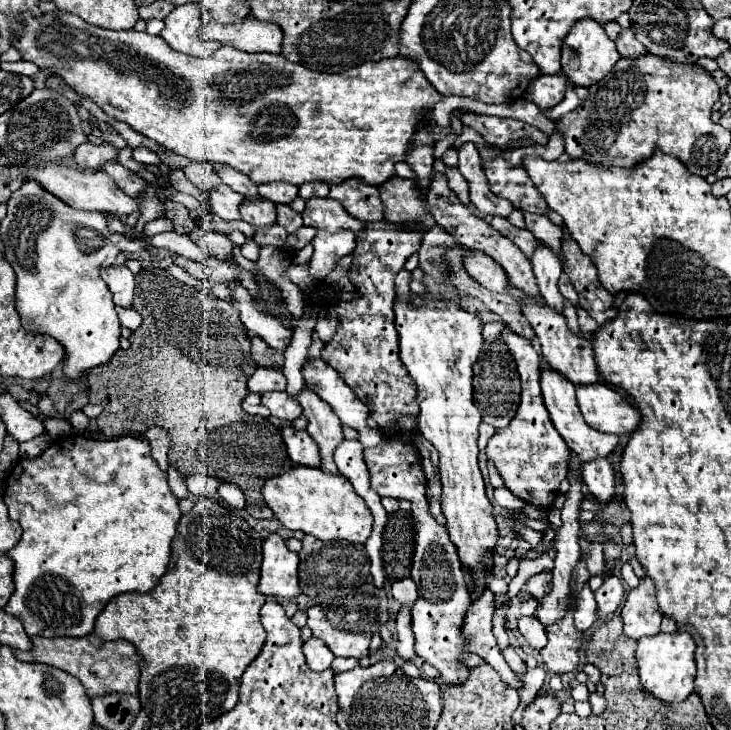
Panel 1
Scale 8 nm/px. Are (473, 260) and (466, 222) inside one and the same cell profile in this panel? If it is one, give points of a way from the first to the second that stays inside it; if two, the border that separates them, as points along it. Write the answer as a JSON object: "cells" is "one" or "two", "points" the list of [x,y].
{"cells":"two","points":[[465,250],[480,250],[493,258],[495,262],[498,262],[499,266],[505,270],[506,279],[509,281],[510,287]]}

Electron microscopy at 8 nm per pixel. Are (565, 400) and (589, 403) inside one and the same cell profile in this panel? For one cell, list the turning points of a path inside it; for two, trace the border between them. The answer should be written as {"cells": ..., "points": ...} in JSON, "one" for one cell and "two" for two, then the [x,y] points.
{"cells":"two","points":[[576,387],[576,399],[582,417],[585,419],[585,422],[587,422],[589,426],[592,426],[595,430],[598,430],[599,432],[620,436]]}

